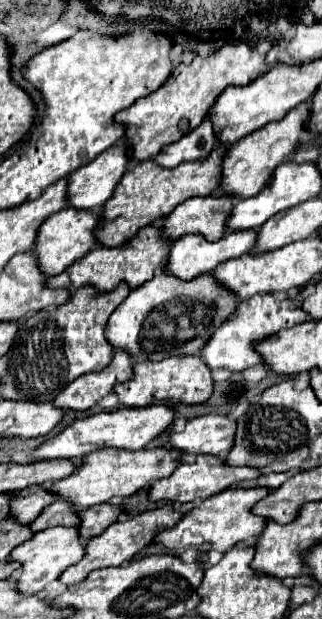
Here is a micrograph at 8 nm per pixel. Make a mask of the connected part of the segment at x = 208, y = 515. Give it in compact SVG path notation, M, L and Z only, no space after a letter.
M237 488L237 490L223 490L219 494L213 494L209 498L205 498L199 506L195 506L193 510L189 510L173 528L167 528L163 532L159 532L155 536L155 544L163 544L169 552L173 552L175 556L183 554L183 550L187 548L195 548L201 554L209 552L209 550L217 550L217 552L227 552L231 550L237 542L245 542L253 536L259 536L259 532L265 528L267 520L253 516L251 514L251 506L265 498L269 494L267 488Z

